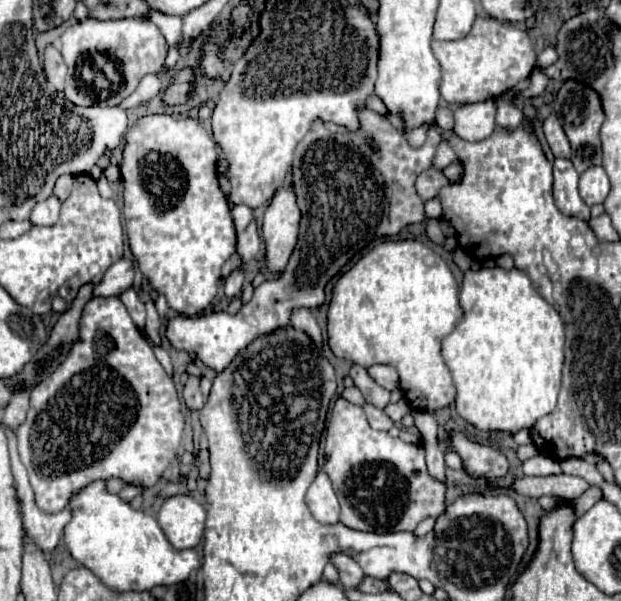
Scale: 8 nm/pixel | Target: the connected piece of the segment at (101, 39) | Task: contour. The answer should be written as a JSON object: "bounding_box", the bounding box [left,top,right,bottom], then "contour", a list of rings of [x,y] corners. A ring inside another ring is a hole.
{"bounding_box":[62,19,168,105],"contour":[[[86,19],[86,21],[78,21],[78,23],[76,23],[76,25],[72,25],[72,27],[68,27],[68,29],[66,29],[66,31],[64,31],[64,33],[62,33],[62,57],[64,57],[64,61],[66,61],[66,63],[68,63],[68,77],[66,77],[66,89],[64,89],[64,93],[66,93],[66,99],[70,99],[70,101],[72,101],[72,103],[74,103],[74,105],[120,105],[120,101],[122,101],[122,99],[124,99],[124,97],[128,97],[128,95],[130,95],[130,93],[132,93],[132,91],[134,91],[134,89],[136,89],[136,87],[138,87],[138,83],[140,83],[140,79],[142,79],[142,77],[144,77],[144,75],[148,75],[148,73],[156,73],[156,71],[160,71],[160,67],[162,67],[162,63],[164,63],[164,59],[166,59],[166,53],[168,53],[168,45],[166,45],[166,39],[164,39],[164,35],[162,35],[162,33],[160,33],[160,29],[158,29],[158,27],[156,27],[156,25],[154,25],[154,23],[152,23],[152,21],[142,21],[142,19],[120,19],[120,21],[98,21],[98,19]],[[96,53],[104,53],[104,55],[110,55],[110,57],[114,57],[114,59],[116,59],[116,61],[118,61],[118,67],[120,67],[120,75],[122,75],[122,79],[124,79],[124,85],[122,85],[122,89],[120,89],[120,91],[114,91],[114,93],[112,93],[112,95],[110,95],[110,97],[108,97],[108,99],[100,99],[100,97],[98,97],[98,95],[94,95],[94,93],[92,93],[92,91],[86,91],[86,85],[84,85],[84,87],[82,87],[82,85],[80,85],[80,83],[78,83],[78,81],[76,81],[76,79],[74,79],[74,73],[76,73],[76,63],[78,63],[78,59],[82,59],[82,57],[84,57],[84,55],[96,55]]]}

